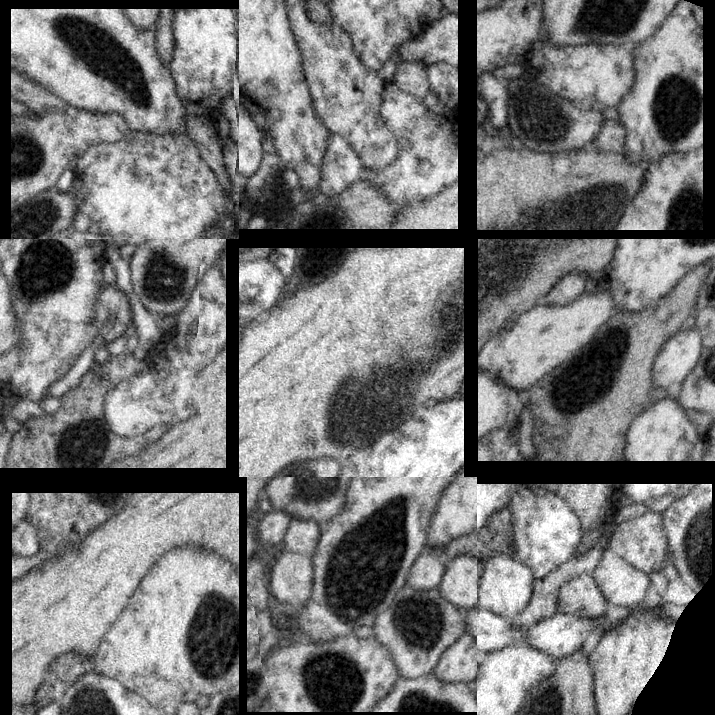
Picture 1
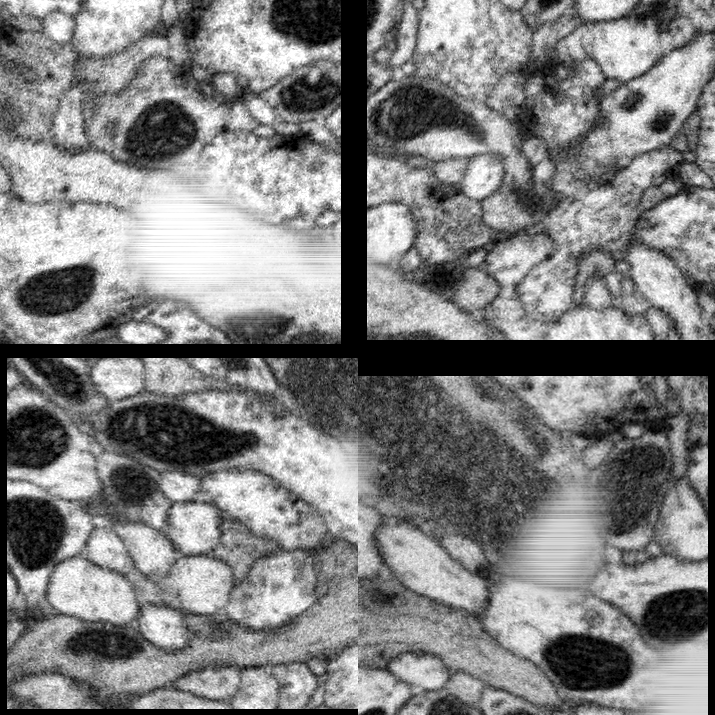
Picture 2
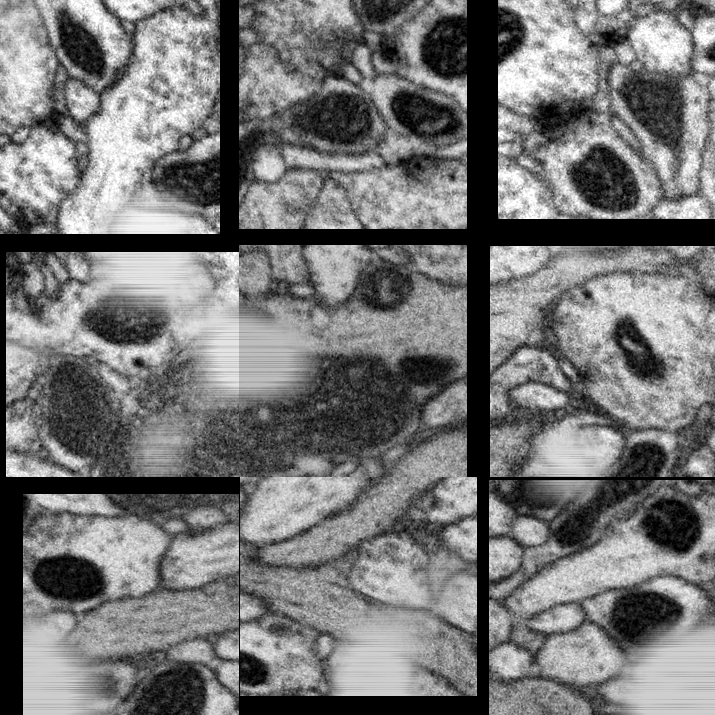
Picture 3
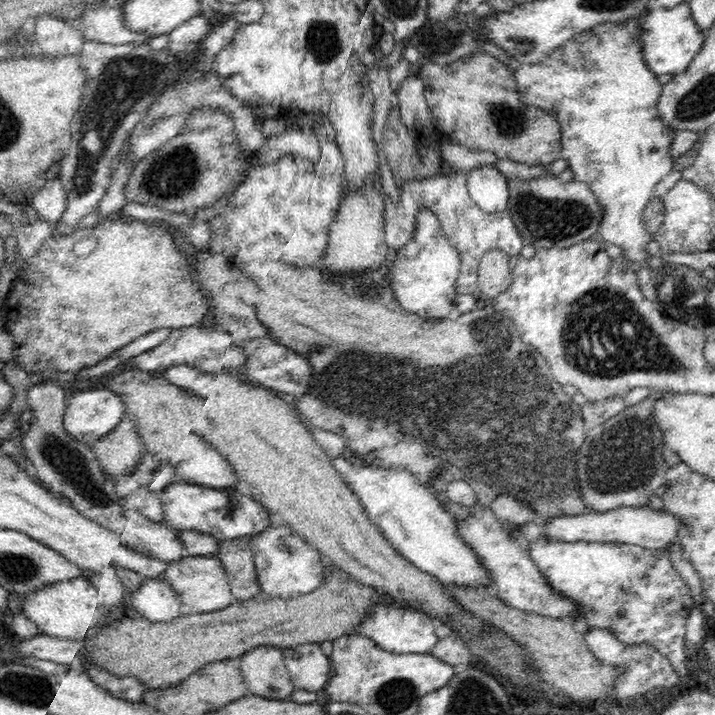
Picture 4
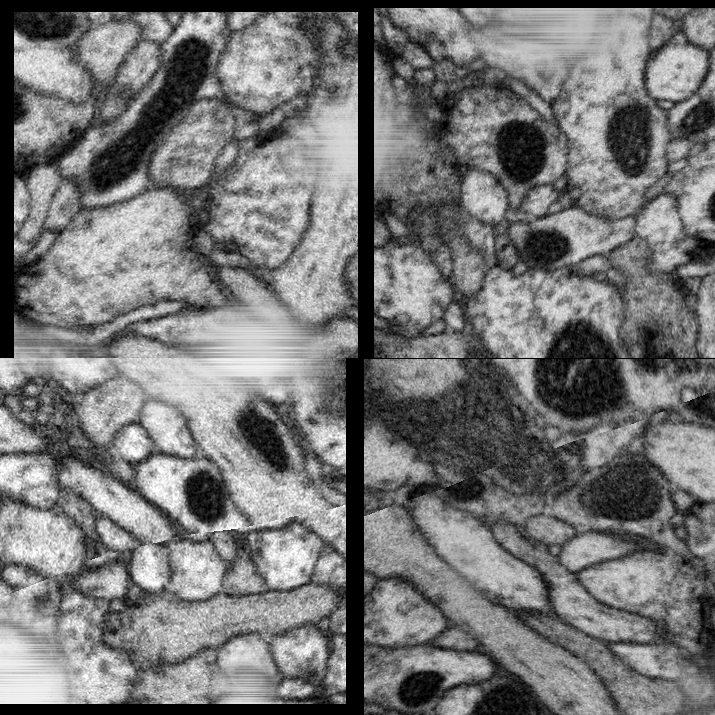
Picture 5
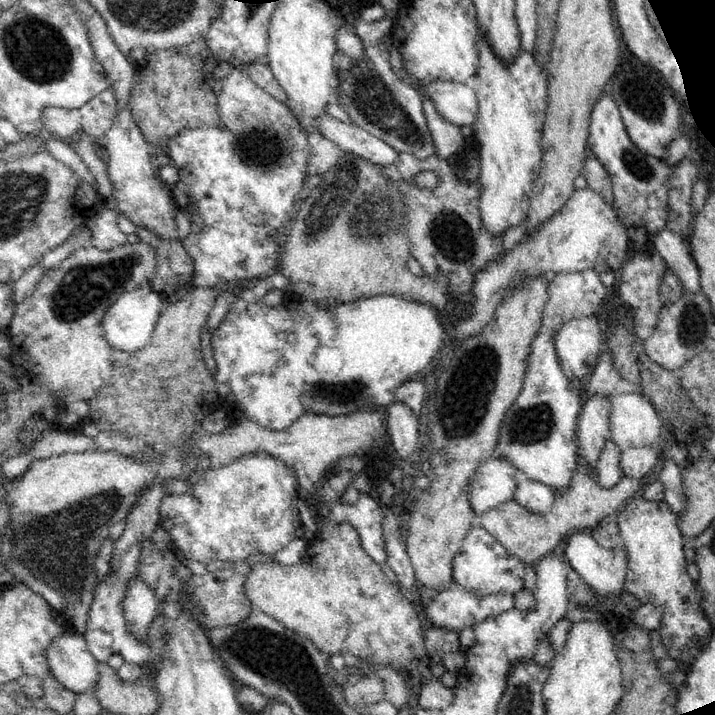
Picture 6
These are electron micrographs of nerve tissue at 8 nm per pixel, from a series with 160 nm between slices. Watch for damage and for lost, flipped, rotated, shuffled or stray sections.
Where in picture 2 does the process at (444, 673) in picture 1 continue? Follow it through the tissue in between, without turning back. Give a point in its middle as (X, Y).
(106, 549)

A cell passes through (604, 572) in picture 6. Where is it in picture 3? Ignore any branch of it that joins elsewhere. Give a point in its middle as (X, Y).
(663, 610)

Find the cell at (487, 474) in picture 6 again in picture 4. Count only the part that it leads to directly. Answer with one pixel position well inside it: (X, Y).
(195, 461)

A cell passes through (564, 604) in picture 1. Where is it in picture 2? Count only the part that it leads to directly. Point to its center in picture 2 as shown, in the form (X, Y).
(217, 684)

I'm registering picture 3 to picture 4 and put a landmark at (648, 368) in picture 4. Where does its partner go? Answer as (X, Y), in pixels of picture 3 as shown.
(78, 332)

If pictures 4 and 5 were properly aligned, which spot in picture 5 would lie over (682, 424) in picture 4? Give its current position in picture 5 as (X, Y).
(693, 459)

